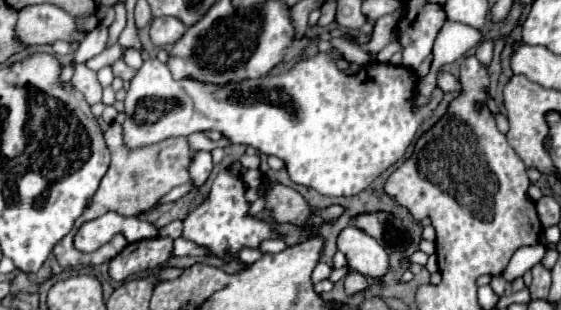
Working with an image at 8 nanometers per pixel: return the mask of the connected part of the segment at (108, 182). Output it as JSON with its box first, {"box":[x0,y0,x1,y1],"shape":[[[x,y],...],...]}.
{"box":[74,122,192,228],"shape":[[[112,122],[110,128],[104,132],[108,150],[112,154],[112,162],[108,172],[104,174],[96,194],[90,198],[86,210],[82,216],[74,222],[74,228],[78,228],[86,220],[94,220],[102,216],[108,210],[116,210],[122,216],[136,216],[148,208],[152,208],[166,192],[172,188],[186,184],[190,180],[188,166],[192,158],[192,150],[188,146],[186,138],[168,138],[154,146],[144,146],[138,150],[126,150],[122,142],[122,126],[118,122]]]}

